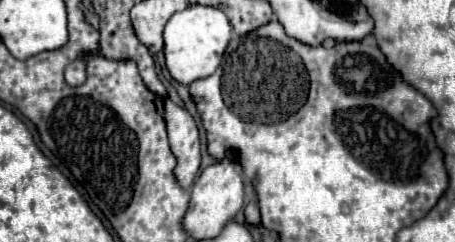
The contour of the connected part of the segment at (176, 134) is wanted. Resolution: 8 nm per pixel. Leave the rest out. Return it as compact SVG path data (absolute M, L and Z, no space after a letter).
M165 99L165 123L171 151L177 157L175 177L181 183L181 187L189 189L201 163L201 143L197 123L187 109L175 105L171 99Z

